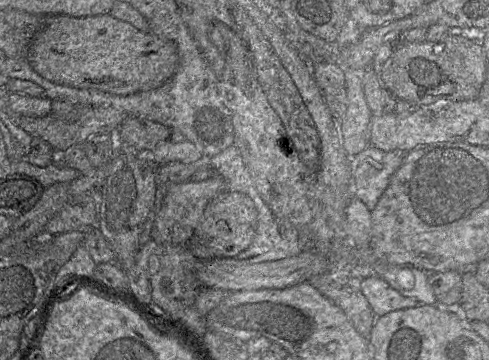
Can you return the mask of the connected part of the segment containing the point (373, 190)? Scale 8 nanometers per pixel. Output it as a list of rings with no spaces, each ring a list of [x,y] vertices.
[[[368,145],[352,157],[351,196],[365,204],[370,212],[373,211],[406,154],[402,150],[385,152]]]

